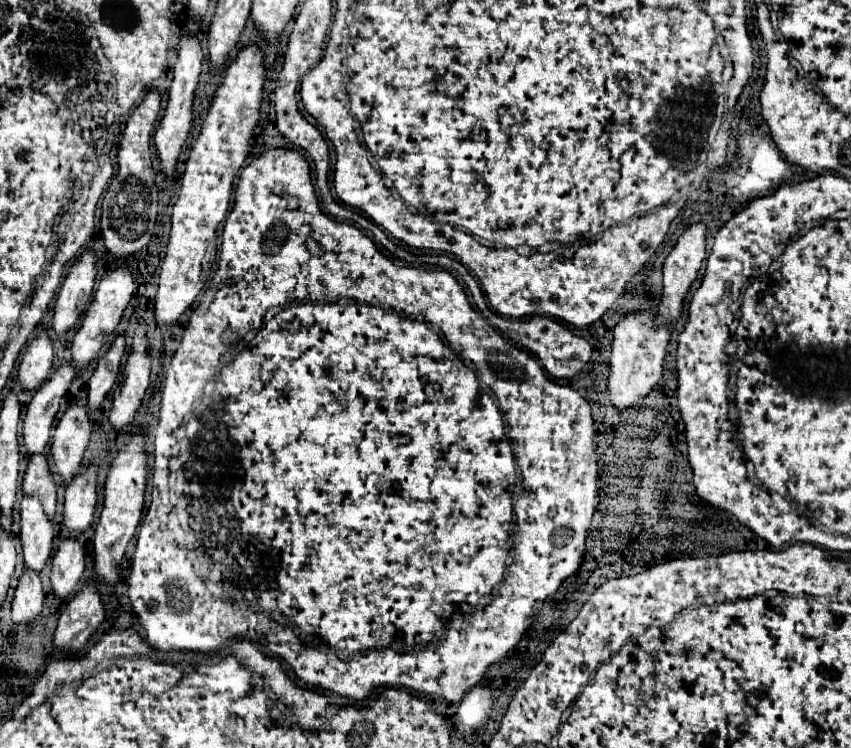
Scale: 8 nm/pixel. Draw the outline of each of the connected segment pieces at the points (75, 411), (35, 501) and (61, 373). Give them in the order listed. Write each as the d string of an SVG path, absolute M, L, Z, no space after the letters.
M73 403L61 417L53 433L53 463L57 475L69 485L81 467L87 443L91 435L89 411L83 403Z
M25 495L21 505L21 547L25 555L25 567L41 571L51 555L55 523L45 515L37 495Z
M61 363L29 401L23 419L23 441L25 441L25 449L31 455L45 451L51 425L59 413L61 401L69 391L73 377L75 377L73 367L69 363Z

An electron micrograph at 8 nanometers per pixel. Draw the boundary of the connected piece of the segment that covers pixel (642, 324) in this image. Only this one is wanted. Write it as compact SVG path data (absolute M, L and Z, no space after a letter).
M657 307L647 311L629 313L621 319L613 331L613 349L609 361L609 377L607 377L607 395L615 411L625 411L631 407L641 407L643 399L653 391L663 375L663 359L667 353L669 335L667 329L653 329L653 321L657 317Z

